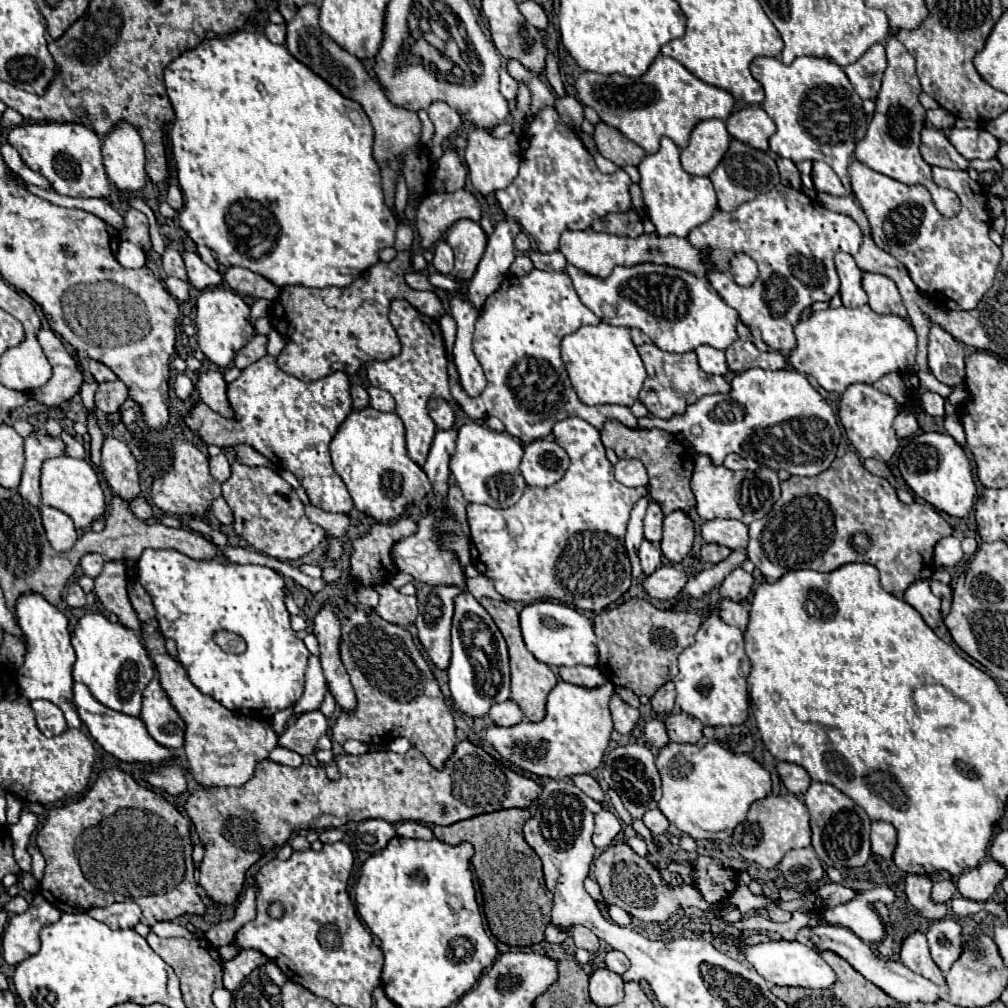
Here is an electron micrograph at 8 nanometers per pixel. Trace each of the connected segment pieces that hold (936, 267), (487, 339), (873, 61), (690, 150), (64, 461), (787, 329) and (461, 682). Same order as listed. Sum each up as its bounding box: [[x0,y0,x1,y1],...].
[[848,160,1000,310],[448,270,636,444],[844,44,886,100],[682,120,730,176],[42,456,106,530],[688,186,862,354],[448,594,510,718]]

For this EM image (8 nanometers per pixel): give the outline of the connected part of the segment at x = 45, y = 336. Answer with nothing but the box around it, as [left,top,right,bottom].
[30,330,82,406]

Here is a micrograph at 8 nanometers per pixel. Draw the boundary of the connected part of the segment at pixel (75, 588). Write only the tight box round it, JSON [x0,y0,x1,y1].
[66,582,86,608]

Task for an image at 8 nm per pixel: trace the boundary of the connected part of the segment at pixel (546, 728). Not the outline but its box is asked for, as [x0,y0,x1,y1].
[486,680,614,778]

